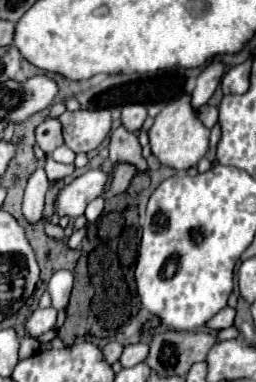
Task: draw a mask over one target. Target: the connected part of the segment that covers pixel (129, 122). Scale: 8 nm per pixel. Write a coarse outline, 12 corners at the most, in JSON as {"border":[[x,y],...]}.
{"border":[[125,105],[121,123],[129,131],[139,131],[147,117],[143,105]]}

